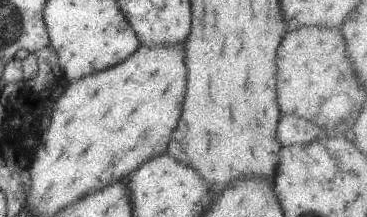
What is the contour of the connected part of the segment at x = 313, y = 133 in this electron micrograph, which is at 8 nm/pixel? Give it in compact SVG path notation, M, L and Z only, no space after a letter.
M295 115L280 117L276 127L276 139L280 141L281 146L304 145L306 141L314 141L328 134L317 125L310 125L307 119Z

